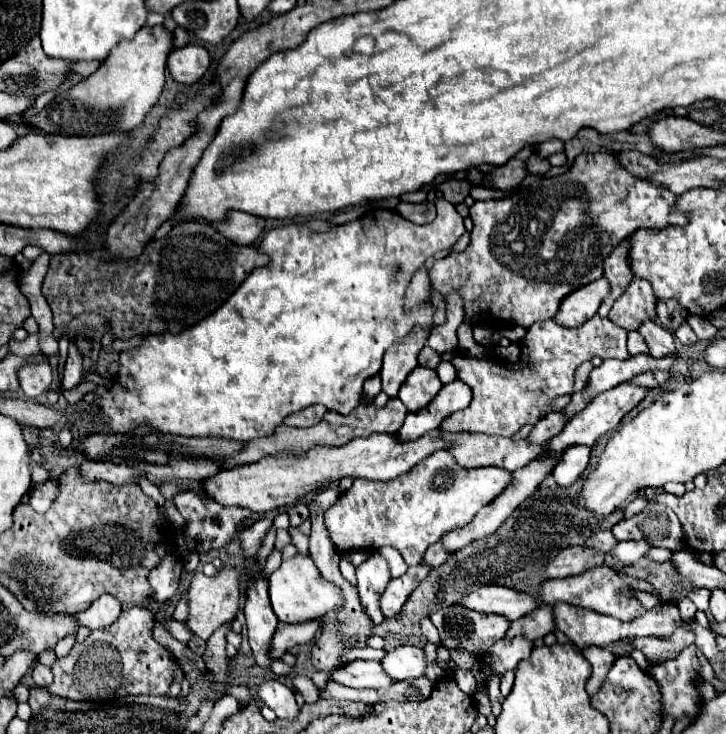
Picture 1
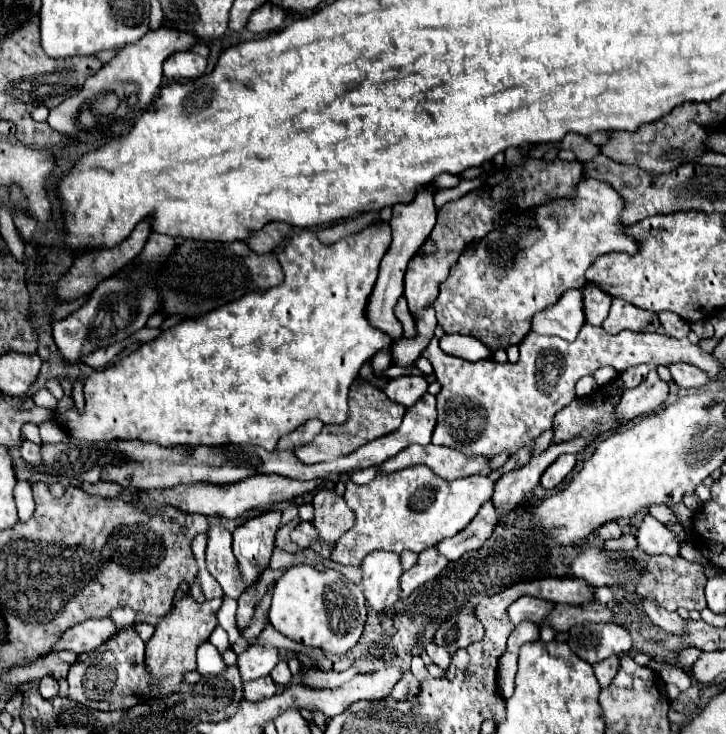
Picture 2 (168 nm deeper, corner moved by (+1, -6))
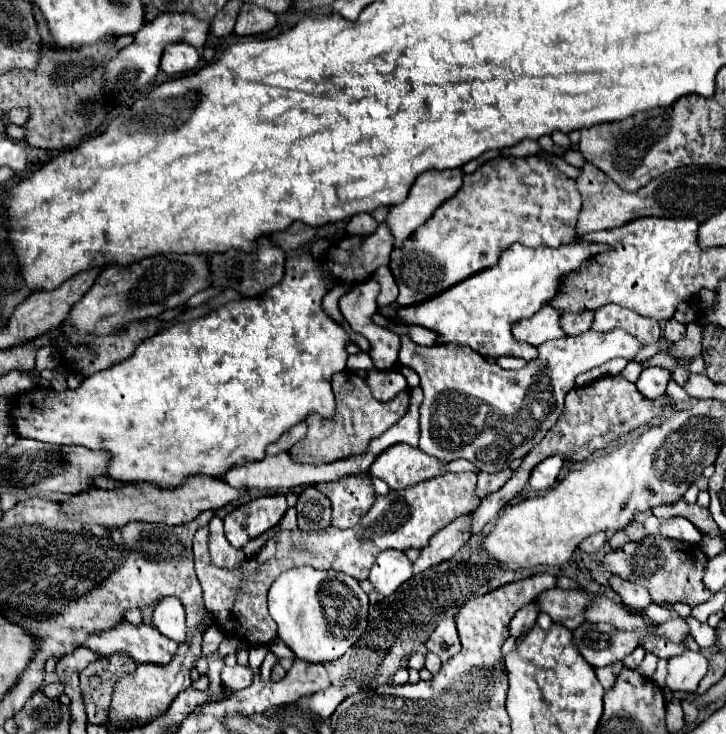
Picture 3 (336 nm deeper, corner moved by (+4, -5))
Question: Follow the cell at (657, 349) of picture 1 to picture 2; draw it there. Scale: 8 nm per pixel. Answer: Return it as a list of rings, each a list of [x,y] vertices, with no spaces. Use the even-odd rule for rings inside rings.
[[[666,364],[666,368],[670,370],[672,374],[672,380],[682,386],[682,388],[700,388],[700,386],[706,386],[708,384],[708,376],[702,372],[702,370],[696,370],[694,366],[688,366],[688,364]]]

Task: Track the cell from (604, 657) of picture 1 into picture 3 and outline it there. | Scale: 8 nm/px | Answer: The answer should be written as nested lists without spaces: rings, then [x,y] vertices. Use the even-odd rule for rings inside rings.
[[[615,663],[615,665],[607,665],[607,667],[601,667],[601,669],[595,669],[595,673],[597,673],[597,679],[601,681],[601,685],[605,689],[611,689],[615,685],[615,679],[617,679],[621,669],[623,669],[623,663]]]

